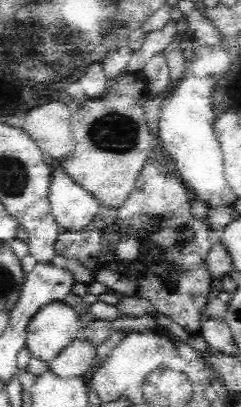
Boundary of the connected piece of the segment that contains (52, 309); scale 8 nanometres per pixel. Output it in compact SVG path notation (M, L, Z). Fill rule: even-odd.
M52 300L44 304L28 322L26 348L32 358L40 358L46 364L64 352L78 336L78 310Z

